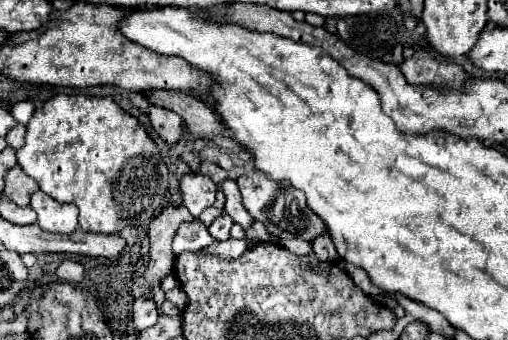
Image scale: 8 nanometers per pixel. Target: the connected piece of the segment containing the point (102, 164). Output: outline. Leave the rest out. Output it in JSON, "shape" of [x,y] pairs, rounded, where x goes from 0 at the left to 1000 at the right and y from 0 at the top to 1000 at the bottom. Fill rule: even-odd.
{"shape":[[[110,279],[110,285],[94,291],[87,309],[71,315],[63,350],[59,350],[55,368],[51,368],[51,409],[47,409],[47,426],[43,426],[43,438],[31,444],[31,456],[35,456],[35,485],[43,491],[43,503],[47,503],[51,515],[59,515],[59,521],[79,544],[79,556],[83,556],[91,574],[98,574],[102,585],[110,585],[110,591],[118,591],[118,597],[146,597],[146,603],[157,615],[157,656],[154,656],[154,662],[157,662],[161,679],[177,679],[177,685],[228,685],[228,679],[236,679],[236,668],[248,668],[248,662],[280,662],[280,656],[295,650],[295,644],[307,632],[307,621],[315,615],[315,603],[319,603],[319,591],[323,591],[327,538],[323,538],[323,532],[315,526],[315,515],[311,515],[311,491],[315,491],[319,479],[315,479],[315,468],[311,468],[307,421],[303,421],[299,403],[291,397],[287,374],[283,374],[268,344],[260,344],[256,332],[248,332],[236,309],[228,309],[217,285],[165,285],[165,279],[154,279],[154,285],[146,291],[142,279]],[[303,532],[315,538],[315,544],[311,544],[315,562],[295,562],[295,556],[291,556],[291,544],[303,538]]]}

